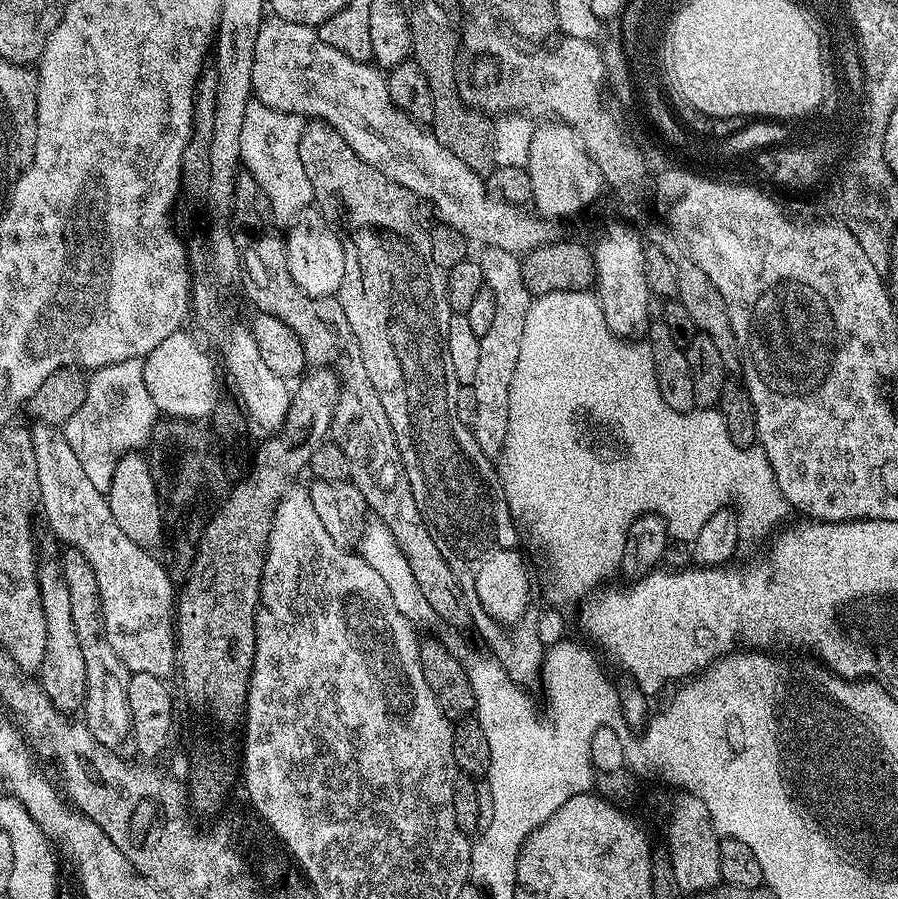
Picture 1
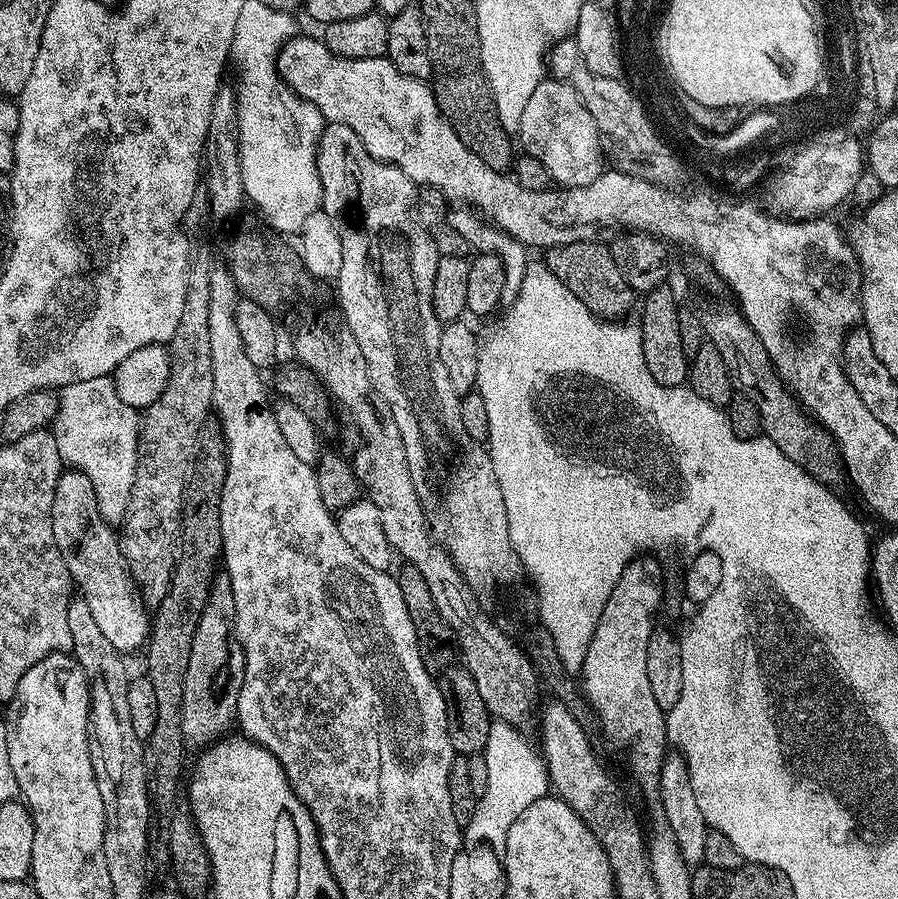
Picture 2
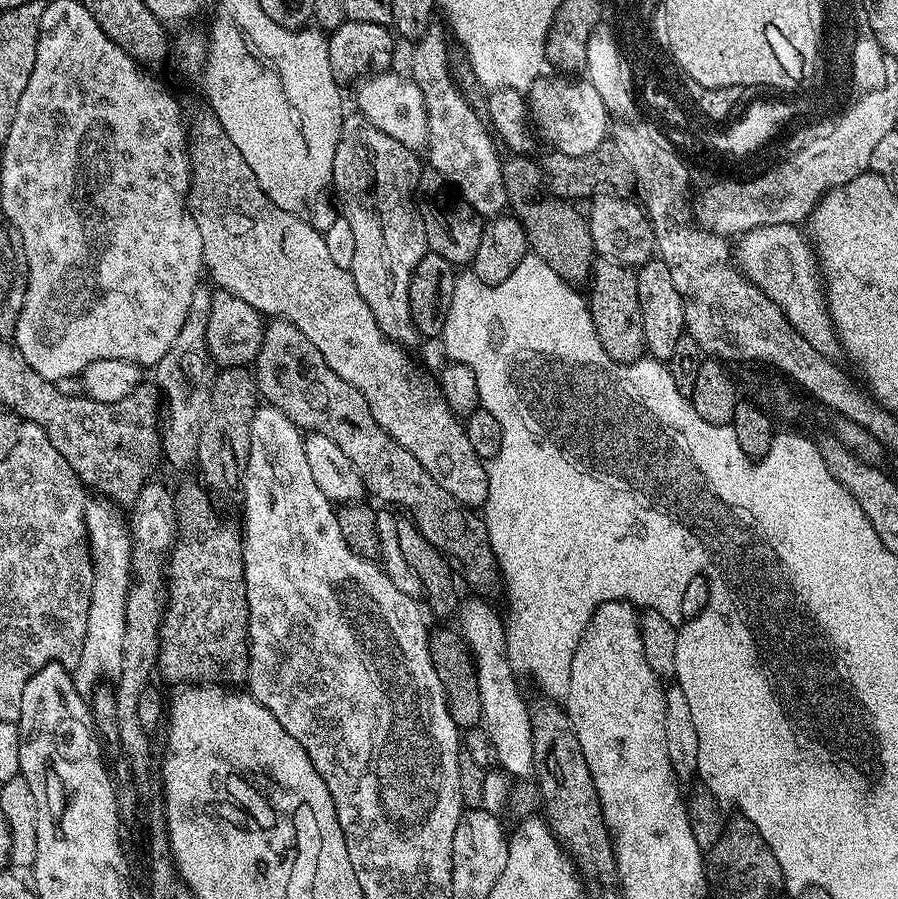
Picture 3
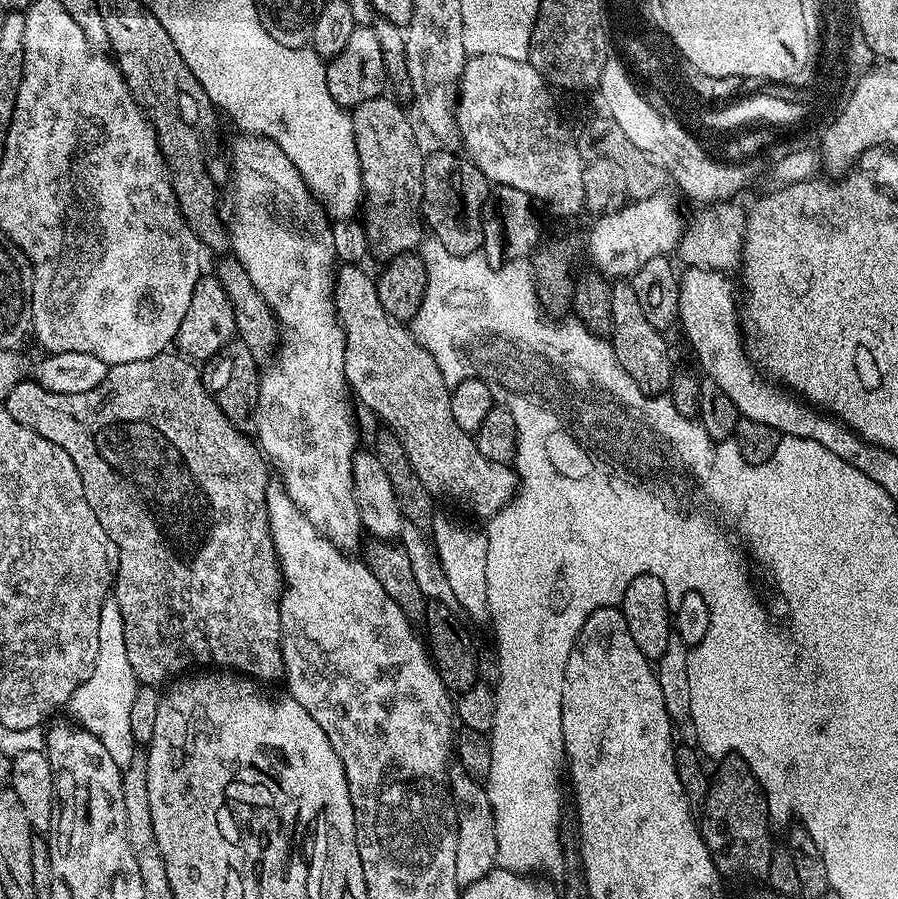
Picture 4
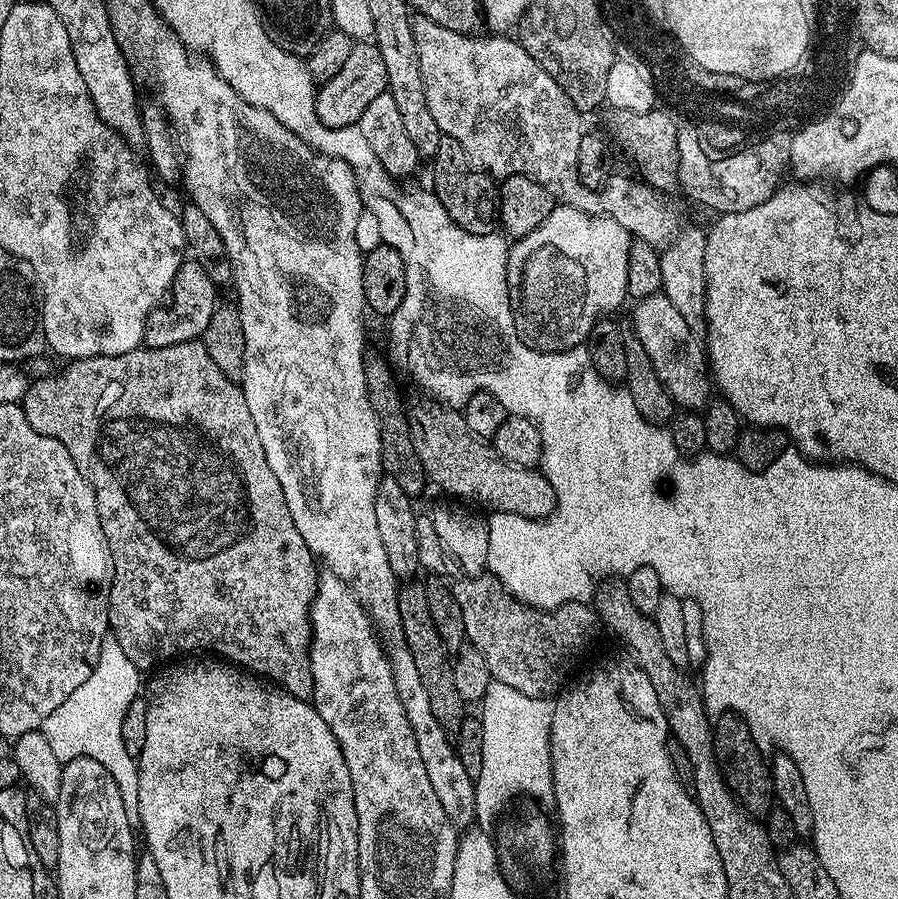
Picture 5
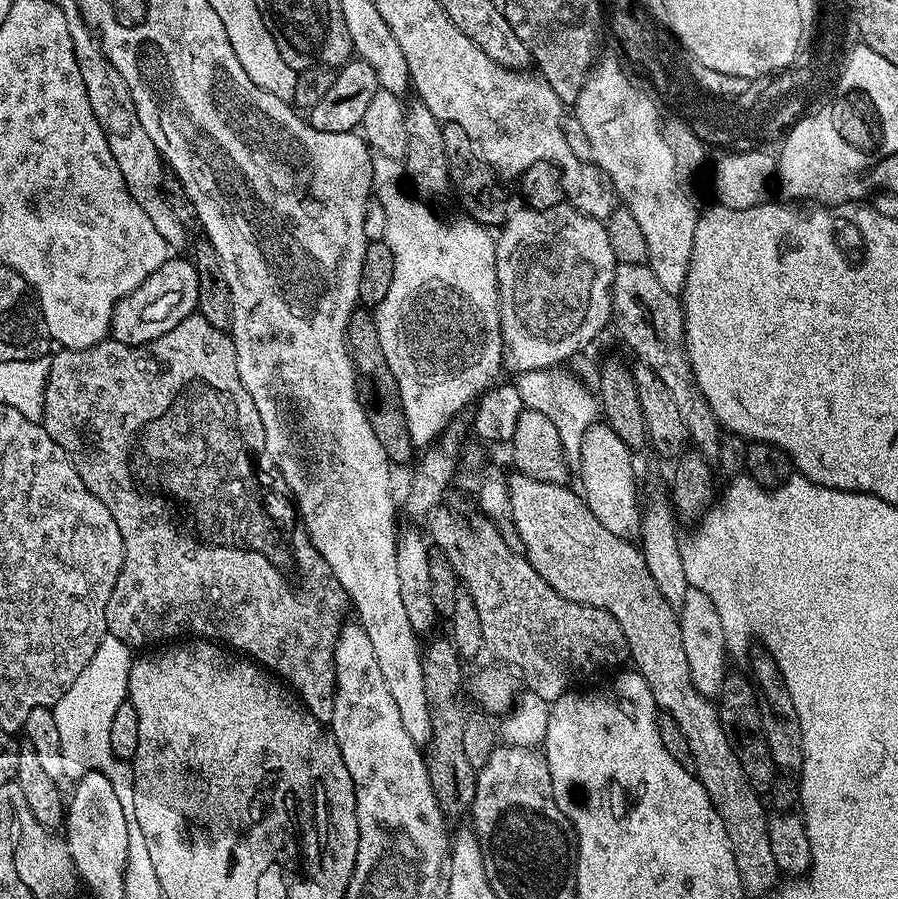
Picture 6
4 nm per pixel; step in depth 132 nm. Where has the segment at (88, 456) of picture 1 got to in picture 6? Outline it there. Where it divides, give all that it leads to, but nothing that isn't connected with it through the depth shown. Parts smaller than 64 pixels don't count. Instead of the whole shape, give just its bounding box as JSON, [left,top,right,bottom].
[52,634,133,798]

